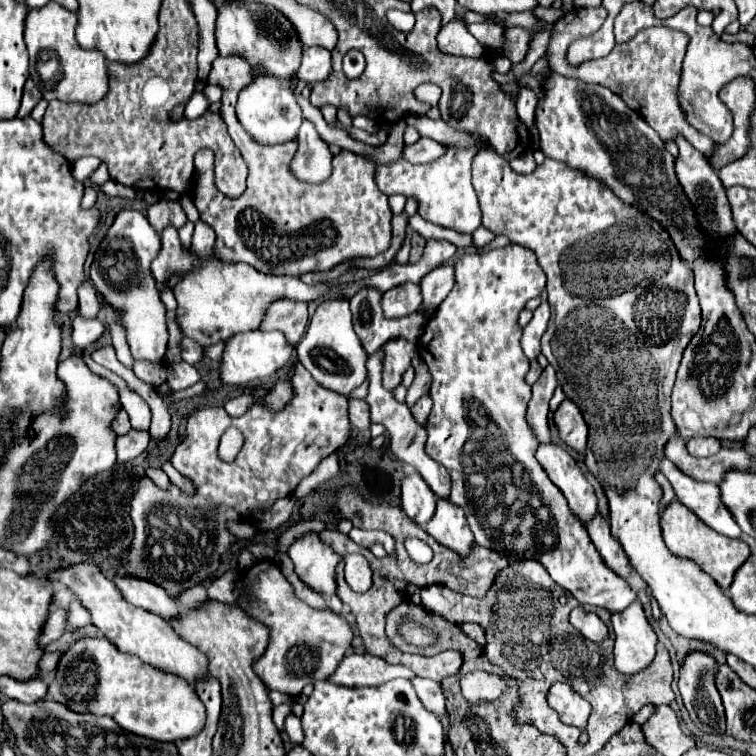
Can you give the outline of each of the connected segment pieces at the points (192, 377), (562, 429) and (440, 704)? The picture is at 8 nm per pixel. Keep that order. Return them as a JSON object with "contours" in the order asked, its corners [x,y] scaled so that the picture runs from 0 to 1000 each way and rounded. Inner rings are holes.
{"contours":[[[[247,479],[229,481],[221,487],[221,492],[224,492],[221,505],[229,516],[242,516],[242,513],[250,513],[258,505],[263,505],[263,492],[258,489],[258,484],[253,484]]],[[[747,526],[742,537],[734,542],[731,556],[739,571],[739,582],[758,593],[763,601],[771,601],[776,587],[776,561],[769,550],[769,542]]],[[[544,897],[544,905],[554,921],[554,926],[560,929],[560,934],[581,947],[589,944],[589,921],[586,921],[586,913],[581,907],[581,902],[575,899],[567,899],[567,897]]]]}

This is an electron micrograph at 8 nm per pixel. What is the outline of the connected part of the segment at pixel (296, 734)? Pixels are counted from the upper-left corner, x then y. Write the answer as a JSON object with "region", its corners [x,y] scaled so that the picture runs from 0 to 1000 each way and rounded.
{"region":[[[382,944],[382,947],[377,950],[377,968],[380,968],[380,974],[382,974],[388,981],[393,981],[393,984],[401,981],[401,966],[398,966],[398,958],[396,958],[396,950],[393,950],[393,947]]]}

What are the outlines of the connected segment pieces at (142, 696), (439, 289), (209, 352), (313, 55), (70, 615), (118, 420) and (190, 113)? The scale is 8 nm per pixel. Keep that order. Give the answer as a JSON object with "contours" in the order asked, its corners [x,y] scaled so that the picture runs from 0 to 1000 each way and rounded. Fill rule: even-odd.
{"contours":[[[[139,841],[104,847],[81,868],[73,897],[62,913],[62,923],[70,923],[73,929],[91,934],[91,939],[97,942],[147,947],[165,966],[210,981],[234,981],[239,976],[255,976],[258,971],[263,971],[263,966],[269,966],[271,955],[271,934],[247,899],[205,886],[202,881],[187,876],[181,868],[157,862],[152,852],[144,849]]],[[[583,349],[557,370],[554,378],[557,378],[557,389],[560,389],[560,410],[578,407],[591,394],[591,389],[602,378],[602,362],[599,360],[602,360],[599,352]]],[[[290,452],[287,455],[275,458],[274,460],[270,460],[269,468],[270,472],[282,476],[284,481],[291,480],[291,476],[294,474],[294,468],[298,460],[298,452]]],[[[425,61],[403,63],[401,82],[396,90],[396,106],[417,111],[433,106],[433,98],[438,98],[438,69],[427,66]]],[[[97,794],[97,796],[94,796],[94,802],[89,804],[90,829],[110,829],[110,825],[115,825],[115,820],[118,820],[118,812],[115,812],[115,807],[110,807],[110,802],[107,802],[102,794]]],[[[157,542],[157,548],[152,550],[152,558],[147,558],[147,569],[152,569],[155,574],[165,574],[168,569],[173,569],[173,558],[165,542]]],[[[261,122],[261,124],[255,124],[255,130],[250,132],[250,138],[245,140],[245,153],[247,156],[263,156],[271,146],[276,143],[276,135],[274,135],[274,130],[266,124],[266,122]]]]}

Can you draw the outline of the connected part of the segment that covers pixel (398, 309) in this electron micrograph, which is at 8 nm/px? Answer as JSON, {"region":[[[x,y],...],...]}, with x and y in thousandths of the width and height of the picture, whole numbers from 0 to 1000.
{"region":[[[530,376],[507,389],[504,397],[507,415],[512,421],[530,421],[554,410],[554,378],[552,376]]]}

